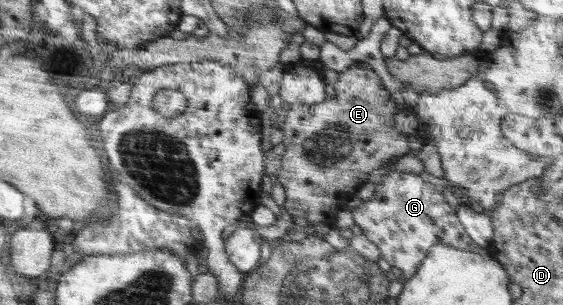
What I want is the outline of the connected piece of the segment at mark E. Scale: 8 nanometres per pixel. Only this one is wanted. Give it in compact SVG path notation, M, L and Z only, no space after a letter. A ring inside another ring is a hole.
M356 62L340 70L333 88L333 97L324 104L288 106L287 118L280 124L284 133L281 143L285 146L282 168L273 177L285 189L287 213L312 224L323 222L332 226L336 212L355 196L354 188L362 176L366 178L368 172L410 150L410 137L403 135L394 123L397 104L370 64Z

